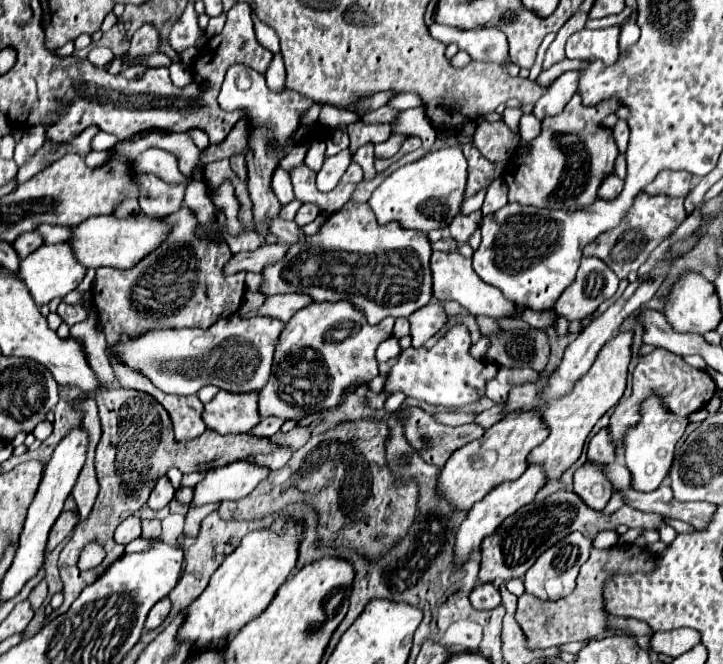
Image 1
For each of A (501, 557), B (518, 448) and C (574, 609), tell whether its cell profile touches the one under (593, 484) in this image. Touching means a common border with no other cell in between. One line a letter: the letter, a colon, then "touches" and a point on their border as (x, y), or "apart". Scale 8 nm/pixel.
A: touches (583, 501)
B: apart
C: apart

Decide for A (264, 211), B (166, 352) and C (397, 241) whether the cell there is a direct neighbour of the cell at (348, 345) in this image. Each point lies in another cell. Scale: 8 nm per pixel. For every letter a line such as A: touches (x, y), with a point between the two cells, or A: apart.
A: apart
B: touches (272, 356)
C: touches (355, 310)

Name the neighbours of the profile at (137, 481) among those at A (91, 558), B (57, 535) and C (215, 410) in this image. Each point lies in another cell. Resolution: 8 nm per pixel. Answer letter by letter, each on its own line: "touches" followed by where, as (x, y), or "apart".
A: touches (81, 552)
B: touches (72, 530)
C: touches (226, 433)

